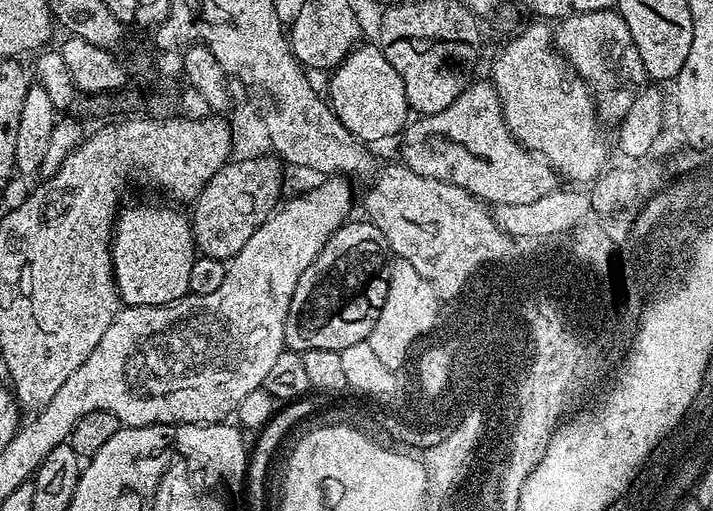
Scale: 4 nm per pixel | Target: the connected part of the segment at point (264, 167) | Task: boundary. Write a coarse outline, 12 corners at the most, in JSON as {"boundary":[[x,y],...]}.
{"boundary":[[275,155],[218,169],[190,219],[200,256],[225,262],[281,203]]}

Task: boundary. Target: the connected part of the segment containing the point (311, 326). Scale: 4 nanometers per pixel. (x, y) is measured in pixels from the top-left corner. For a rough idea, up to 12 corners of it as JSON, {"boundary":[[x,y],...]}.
{"boundary":[[345,222],[306,266],[284,347],[340,353],[370,334],[390,241]]}

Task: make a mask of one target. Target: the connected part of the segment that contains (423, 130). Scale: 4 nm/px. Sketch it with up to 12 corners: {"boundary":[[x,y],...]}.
{"boundary":[[487,79],[402,133],[404,167],[522,206],[557,173]]}

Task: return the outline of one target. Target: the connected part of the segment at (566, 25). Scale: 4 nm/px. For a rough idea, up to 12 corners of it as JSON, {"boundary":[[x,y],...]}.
{"boundary":[[619,11],[565,16],[556,49],[619,125],[646,84]]}

